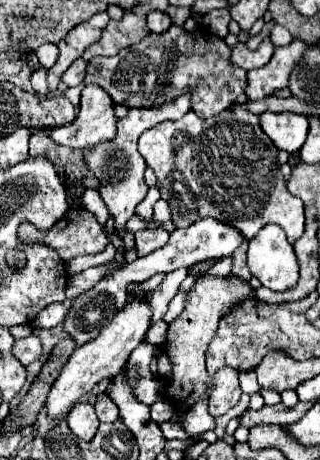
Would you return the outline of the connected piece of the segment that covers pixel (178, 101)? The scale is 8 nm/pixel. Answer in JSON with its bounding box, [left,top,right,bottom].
[83,98,189,262]

